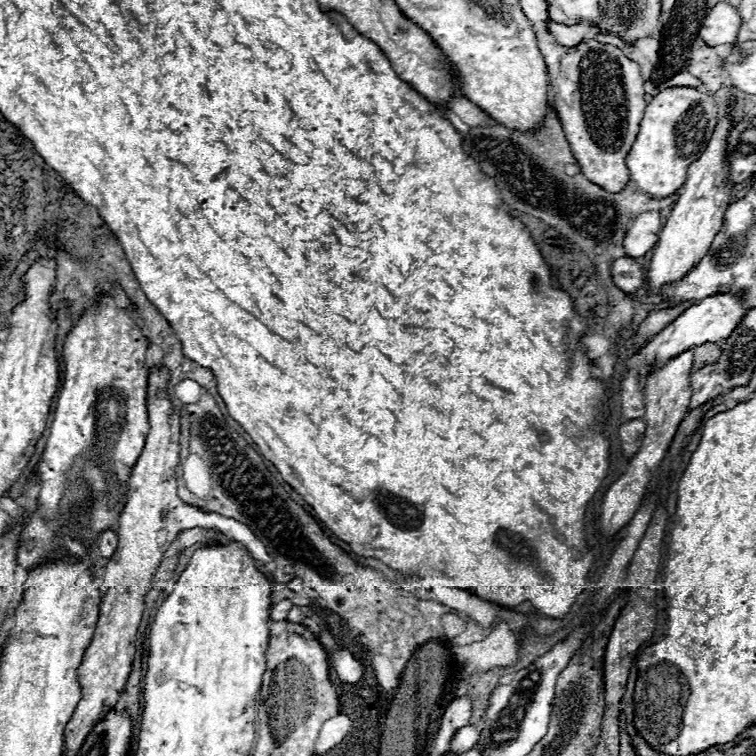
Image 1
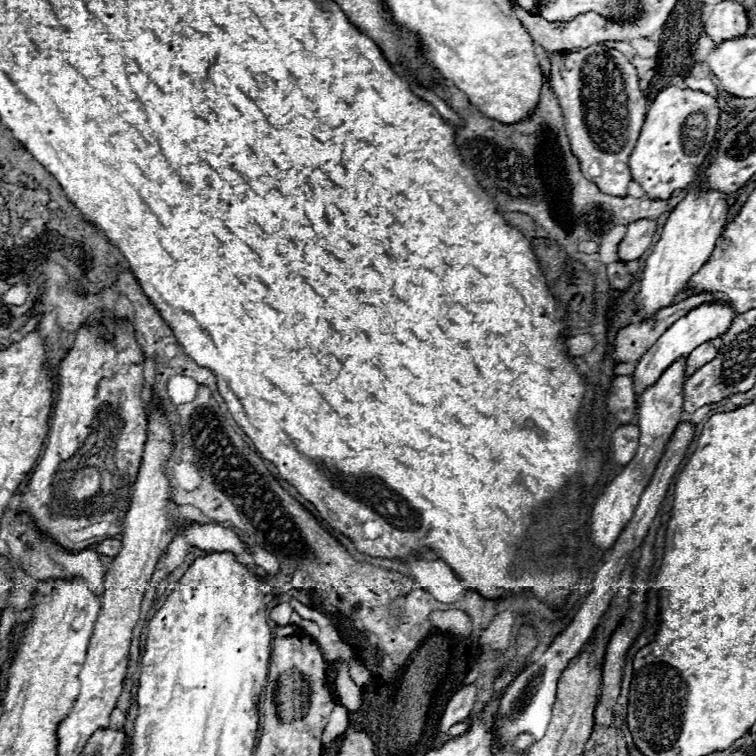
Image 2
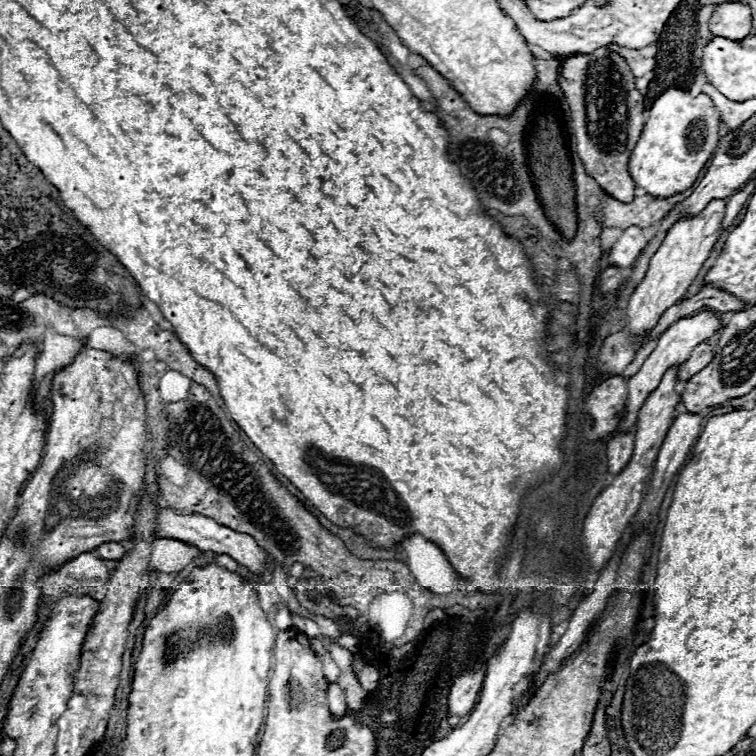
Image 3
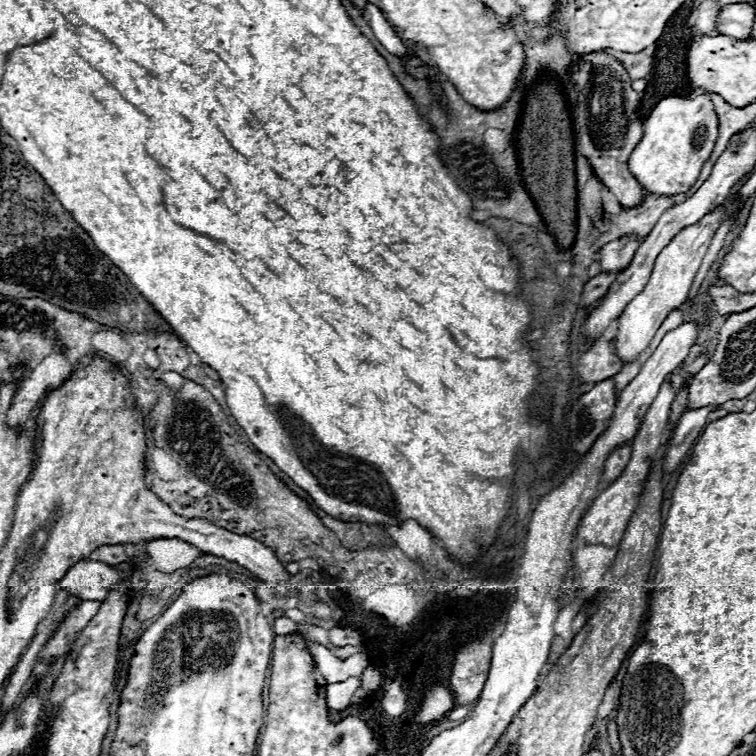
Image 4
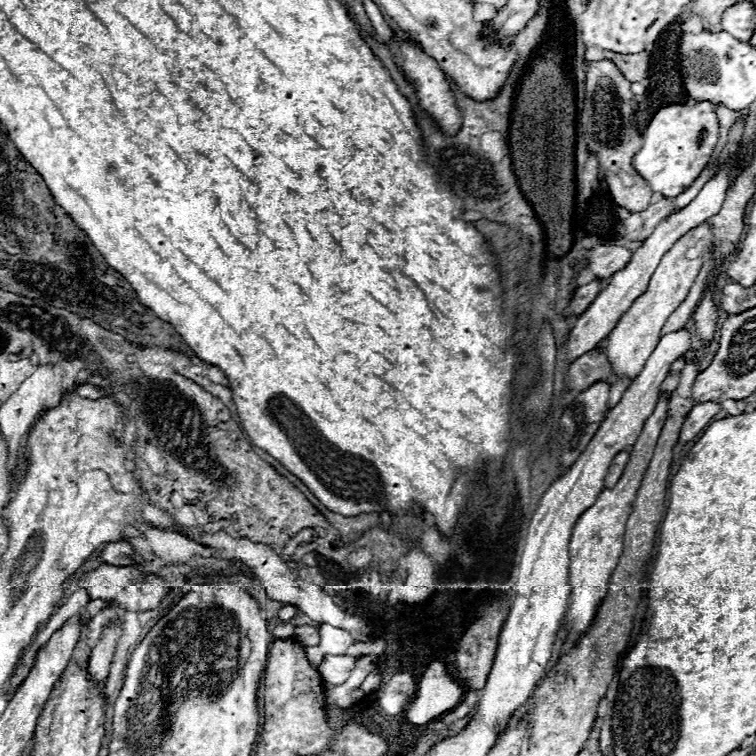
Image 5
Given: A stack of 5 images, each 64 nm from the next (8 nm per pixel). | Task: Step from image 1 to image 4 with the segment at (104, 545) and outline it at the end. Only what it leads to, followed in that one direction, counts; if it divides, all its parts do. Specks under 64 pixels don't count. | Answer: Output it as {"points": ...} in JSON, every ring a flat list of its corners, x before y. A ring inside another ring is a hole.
{"points":[[104,544,98,548,98,560,106,562,110,566,128,562,128,554,126,554,126,546,124,544]]}

